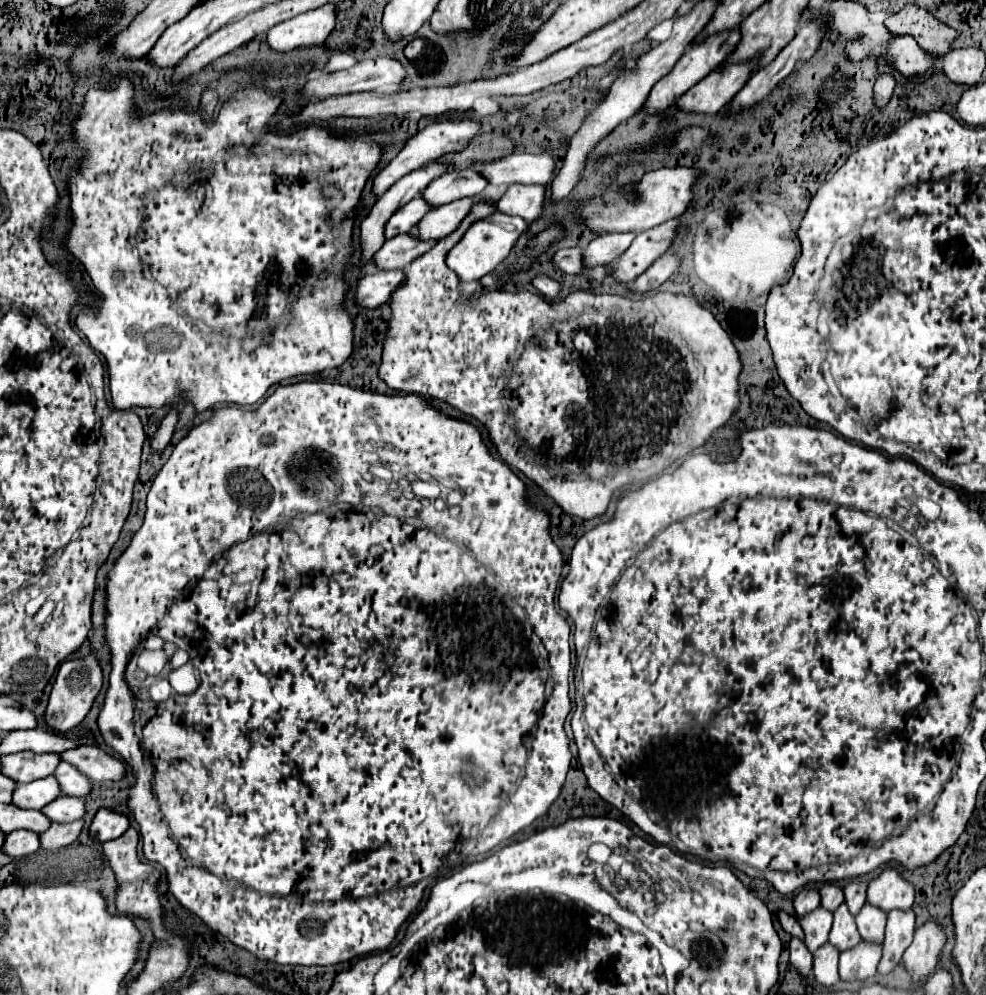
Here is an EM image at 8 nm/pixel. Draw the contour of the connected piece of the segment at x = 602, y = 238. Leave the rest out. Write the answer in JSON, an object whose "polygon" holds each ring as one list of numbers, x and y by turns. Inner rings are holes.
{"polygon":[[621,232,621,234,599,234,587,248,585,248,585,264,609,264,619,258,633,242,635,232]]}

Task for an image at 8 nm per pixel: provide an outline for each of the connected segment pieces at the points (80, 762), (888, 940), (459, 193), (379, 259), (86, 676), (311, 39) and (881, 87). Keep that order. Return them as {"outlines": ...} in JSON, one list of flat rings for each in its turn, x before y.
{"outlines":[[[79,746,63,752,63,760,79,766,93,782,119,782,125,778,125,762,117,756,107,754,97,746]],[[891,910,891,914,887,916,883,958,877,968,879,974,887,974,899,964,903,952,913,940,913,932,915,932,915,912,913,910]],[[465,168,459,172,447,172,435,182,431,182,425,188,423,198,427,198,431,206,441,206,465,196,479,196,487,184,489,182,481,172,473,168]],[[397,234,397,236,385,240,381,250,377,250,375,264,377,264,379,270,405,268,415,258,423,256,425,252,429,252,435,244,437,244,437,240,423,242,413,234]],[[93,654,79,658,79,660,63,662,59,672,57,672,57,680,53,684,49,706,45,712,47,726,55,732,67,732,73,726,77,726,87,716,87,712,91,710,93,700,97,698,101,686,103,686,103,670,101,670,99,660]],[[329,2,321,8,299,14,273,26,267,32,267,42,273,50,289,52,299,46,323,44,325,36,331,34,337,20,337,2]],[[883,72,877,76,877,82,875,82,875,98,877,98,877,106,885,106,893,94,893,88,895,88,895,76,893,72]]]}

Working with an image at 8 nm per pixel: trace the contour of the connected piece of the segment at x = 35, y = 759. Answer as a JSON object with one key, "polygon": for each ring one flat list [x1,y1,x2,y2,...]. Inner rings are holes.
{"polygon":[[17,752,3,756,3,774,11,776,17,784,47,778,61,762,61,754,35,754]]}

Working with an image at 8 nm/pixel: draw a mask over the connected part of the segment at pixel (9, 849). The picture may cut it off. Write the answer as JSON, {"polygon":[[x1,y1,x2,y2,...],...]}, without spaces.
{"polygon":[[13,830,7,836,7,842,3,846,3,852,7,852,11,858,21,858,27,854,33,854,41,848,39,834,31,830]]}

